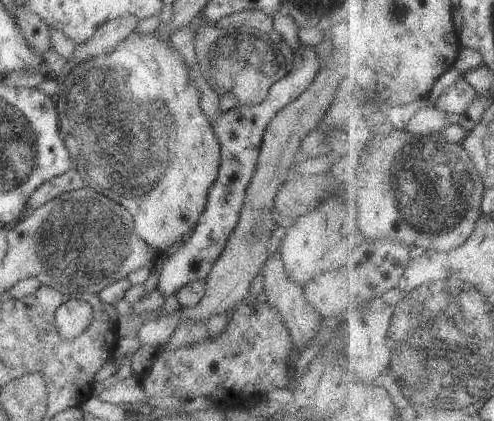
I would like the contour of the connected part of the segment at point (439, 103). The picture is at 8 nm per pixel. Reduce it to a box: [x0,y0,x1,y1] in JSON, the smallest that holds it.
[434,75,478,115]

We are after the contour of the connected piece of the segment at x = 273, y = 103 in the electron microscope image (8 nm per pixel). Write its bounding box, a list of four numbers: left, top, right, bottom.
[156,46,320,296]

